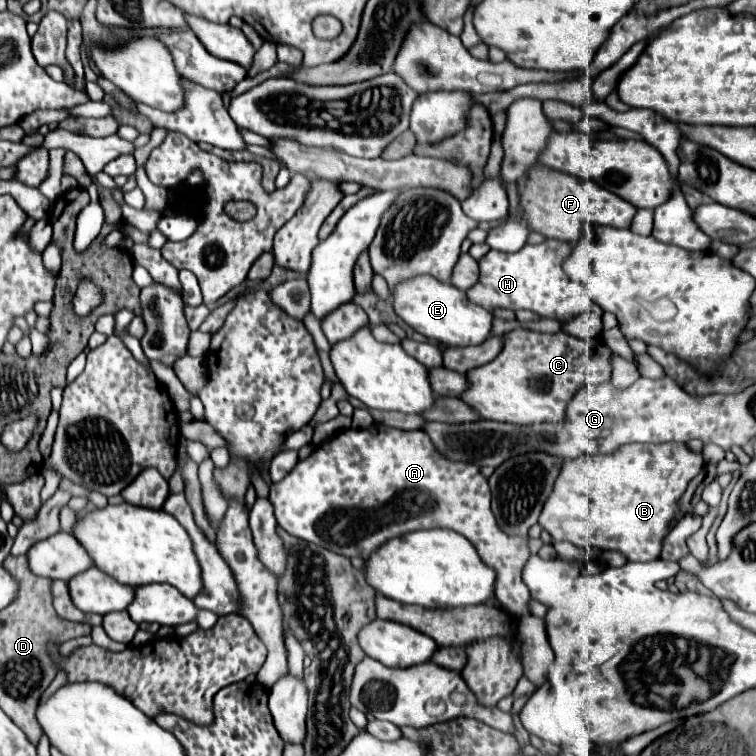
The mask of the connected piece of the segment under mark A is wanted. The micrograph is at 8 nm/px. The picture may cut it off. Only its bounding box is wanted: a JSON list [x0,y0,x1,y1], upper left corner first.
[270,424,530,618]

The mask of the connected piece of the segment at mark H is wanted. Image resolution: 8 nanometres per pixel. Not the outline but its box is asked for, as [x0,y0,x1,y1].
[466,240,592,322]

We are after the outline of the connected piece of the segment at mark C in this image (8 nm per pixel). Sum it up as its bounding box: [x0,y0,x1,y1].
[464,328,610,424]

